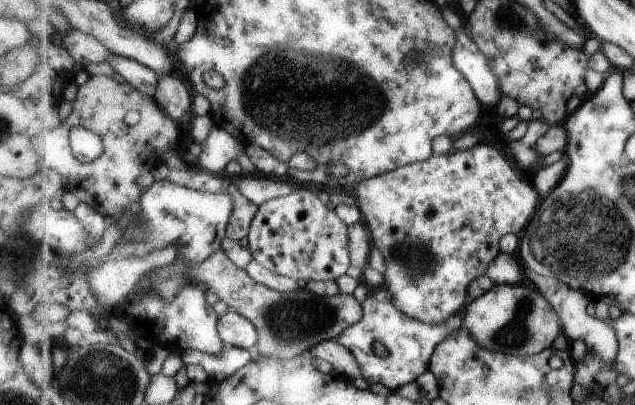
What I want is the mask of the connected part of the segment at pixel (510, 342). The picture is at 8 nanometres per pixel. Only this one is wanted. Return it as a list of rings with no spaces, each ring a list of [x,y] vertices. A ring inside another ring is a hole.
[[[498,284],[494,290],[474,302],[470,302],[464,312],[464,329],[470,333],[470,336],[473,336],[473,339],[482,348],[514,356],[540,354],[542,351],[552,348],[556,337],[565,333],[563,320],[557,309],[537,287],[531,284]]]

